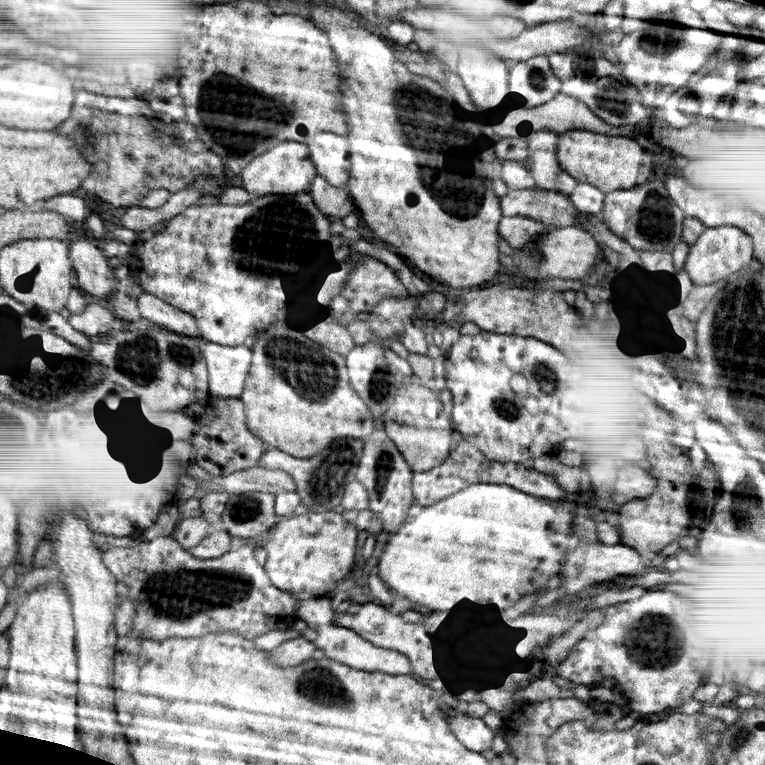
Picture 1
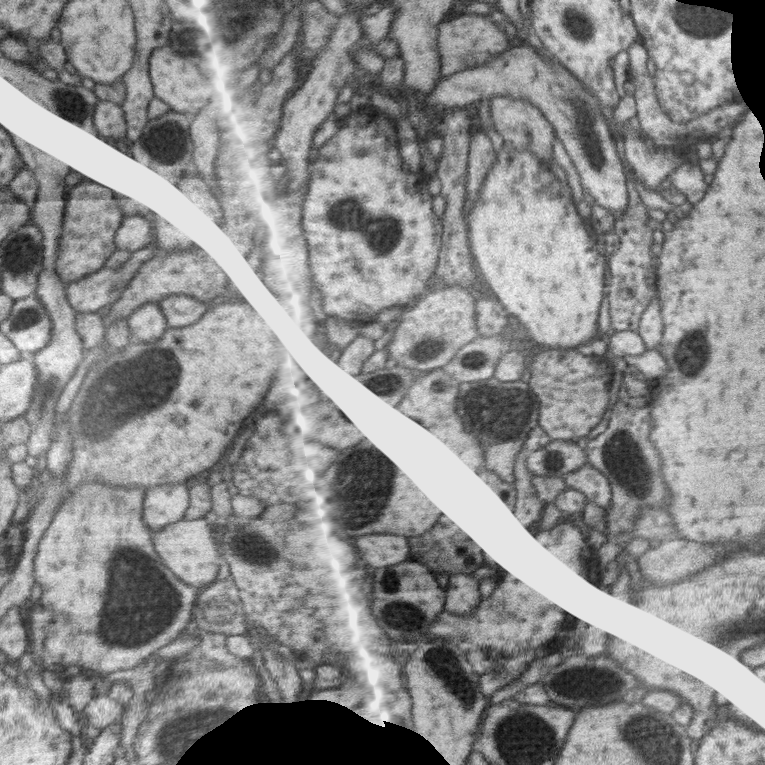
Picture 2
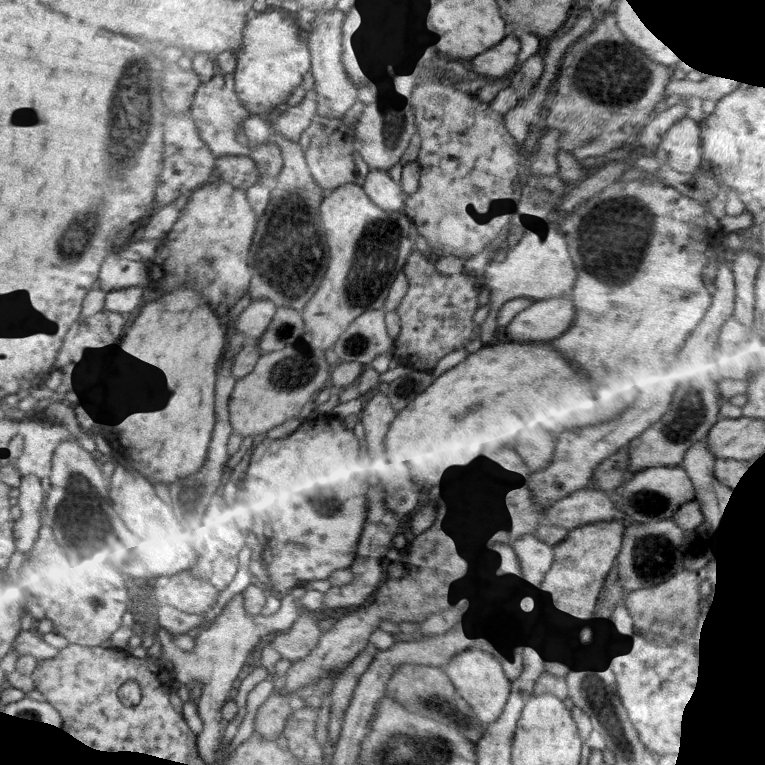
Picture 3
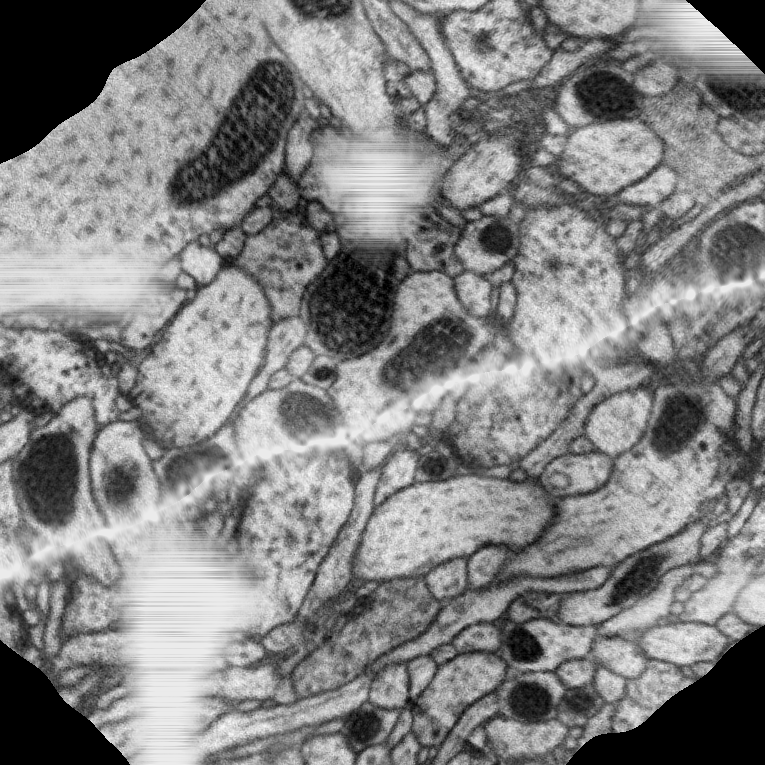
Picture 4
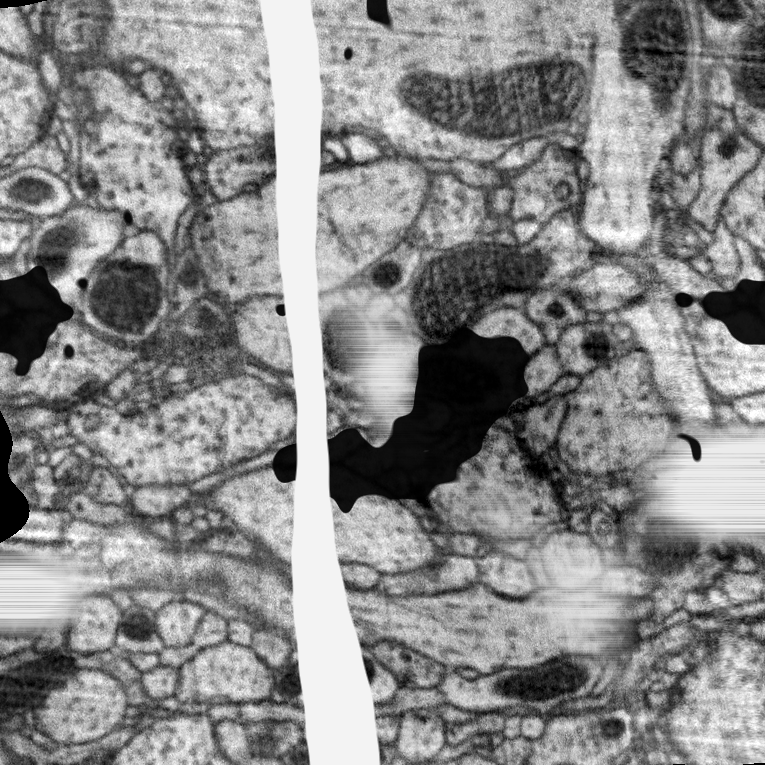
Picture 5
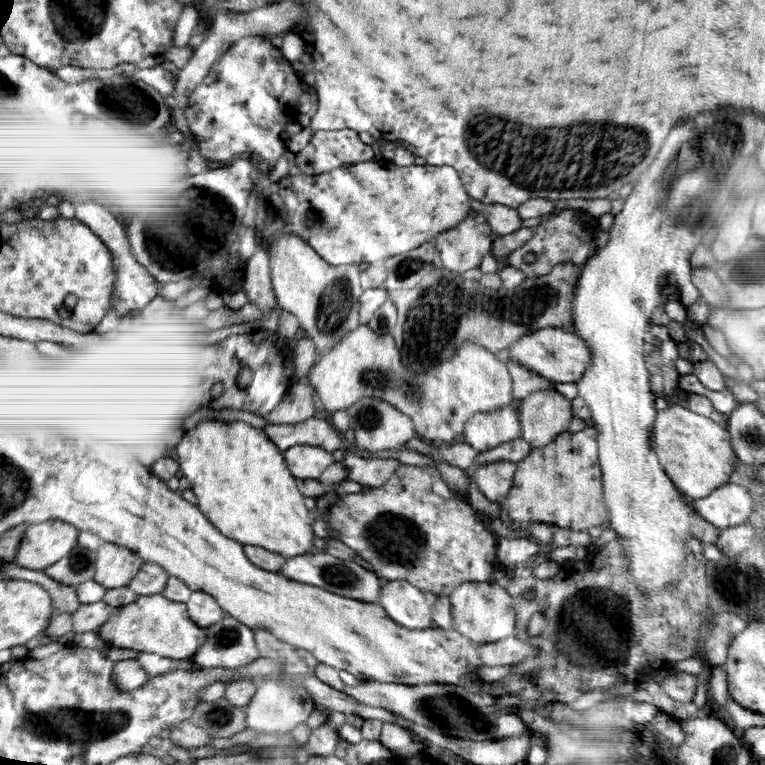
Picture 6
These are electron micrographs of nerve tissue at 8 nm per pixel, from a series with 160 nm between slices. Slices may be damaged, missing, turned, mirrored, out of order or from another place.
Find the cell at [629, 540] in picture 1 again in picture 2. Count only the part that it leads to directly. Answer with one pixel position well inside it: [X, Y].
[468, 41]

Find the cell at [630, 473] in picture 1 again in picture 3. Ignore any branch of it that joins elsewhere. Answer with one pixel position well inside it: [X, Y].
[220, 650]

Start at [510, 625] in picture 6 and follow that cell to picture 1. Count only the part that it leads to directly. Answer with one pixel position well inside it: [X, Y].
[285, 170]

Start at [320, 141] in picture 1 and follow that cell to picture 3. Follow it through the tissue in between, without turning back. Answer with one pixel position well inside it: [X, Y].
[541, 320]

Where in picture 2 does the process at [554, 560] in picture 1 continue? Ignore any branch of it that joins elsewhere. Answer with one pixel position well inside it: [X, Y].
[540, 258]

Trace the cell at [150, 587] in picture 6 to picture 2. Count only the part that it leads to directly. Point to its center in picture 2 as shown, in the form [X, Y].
[135, 234]

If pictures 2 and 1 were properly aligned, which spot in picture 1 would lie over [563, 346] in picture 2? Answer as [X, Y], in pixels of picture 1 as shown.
[366, 553]

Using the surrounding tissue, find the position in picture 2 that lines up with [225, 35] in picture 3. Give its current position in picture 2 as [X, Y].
[602, 581]

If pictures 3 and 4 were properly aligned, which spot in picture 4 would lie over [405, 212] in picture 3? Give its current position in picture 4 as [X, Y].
[490, 310]

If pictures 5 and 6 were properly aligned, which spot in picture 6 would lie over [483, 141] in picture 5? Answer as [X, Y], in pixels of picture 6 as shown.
[513, 182]

